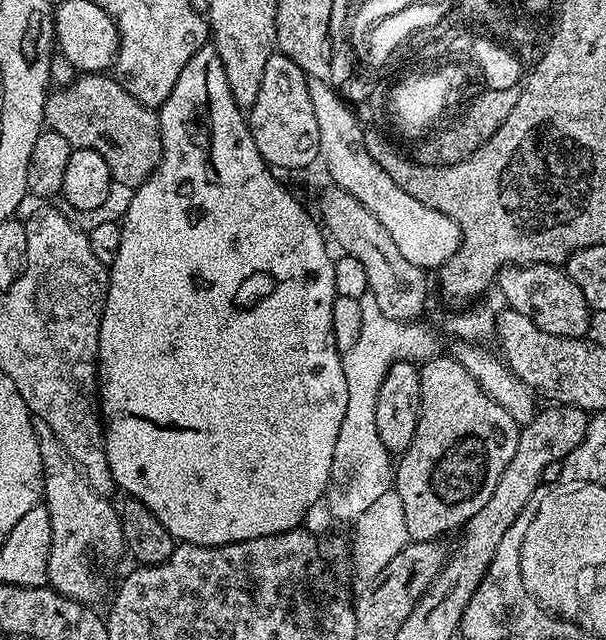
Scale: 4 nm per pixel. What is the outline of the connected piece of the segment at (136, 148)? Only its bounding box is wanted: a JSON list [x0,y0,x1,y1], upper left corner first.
[46,74,163,190]

